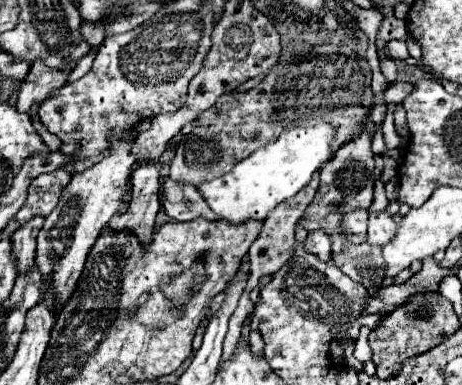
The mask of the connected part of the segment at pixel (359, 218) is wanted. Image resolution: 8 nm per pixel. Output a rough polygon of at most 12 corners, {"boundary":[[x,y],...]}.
{"boundary":[[364,209],[348,213],[342,227],[360,239],[352,243],[364,243],[364,229],[368,225],[368,213]]}

